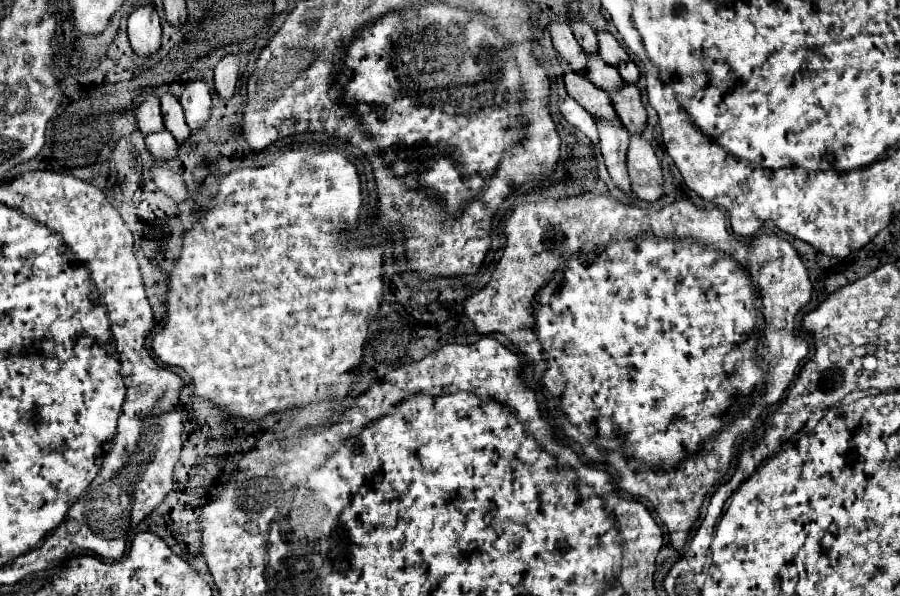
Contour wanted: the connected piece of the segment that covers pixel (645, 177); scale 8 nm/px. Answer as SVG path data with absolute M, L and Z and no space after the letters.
M631 135L627 151L627 171L631 179L631 191L643 201L657 201L663 193L661 165L655 157L653 147L639 135Z

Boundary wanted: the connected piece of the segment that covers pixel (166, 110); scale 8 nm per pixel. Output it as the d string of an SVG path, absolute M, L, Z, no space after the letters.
M165 93L161 95L161 111L163 111L163 121L165 121L165 127L173 133L173 137L177 139L177 143L183 143L191 129L185 121L185 111L179 103L179 99L171 93Z

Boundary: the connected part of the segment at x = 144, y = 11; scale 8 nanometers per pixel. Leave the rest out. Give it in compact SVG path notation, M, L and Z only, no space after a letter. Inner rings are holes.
M143 5L129 15L127 25L131 47L137 55L153 55L161 47L161 21L155 5Z

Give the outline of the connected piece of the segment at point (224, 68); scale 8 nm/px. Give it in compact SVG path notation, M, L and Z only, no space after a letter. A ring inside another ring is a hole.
M229 53L215 67L215 91L223 99L231 99L239 77L239 57Z

